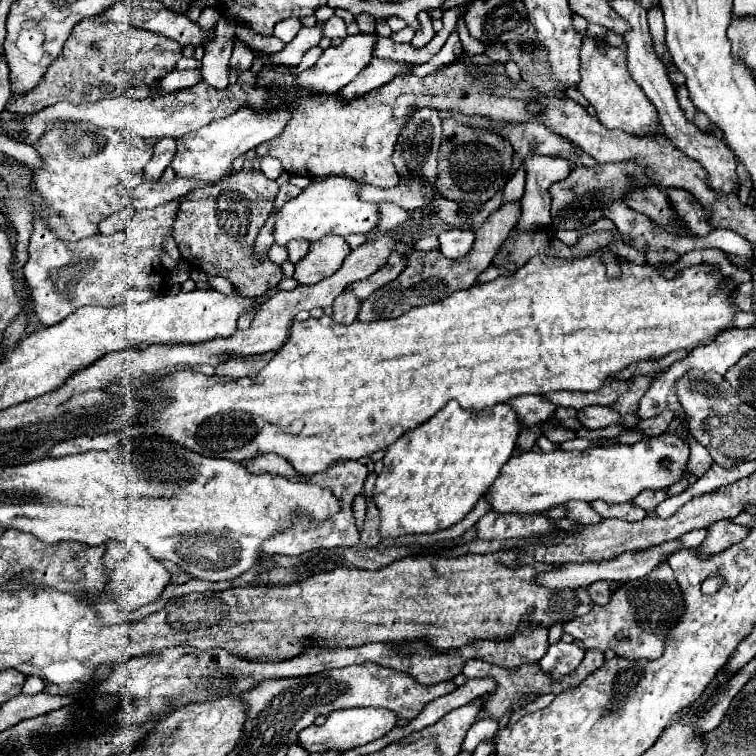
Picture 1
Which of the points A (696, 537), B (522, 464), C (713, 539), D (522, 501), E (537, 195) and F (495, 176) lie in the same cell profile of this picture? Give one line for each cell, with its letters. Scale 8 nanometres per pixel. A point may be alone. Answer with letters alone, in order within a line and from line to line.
A
B D
C
E
F

